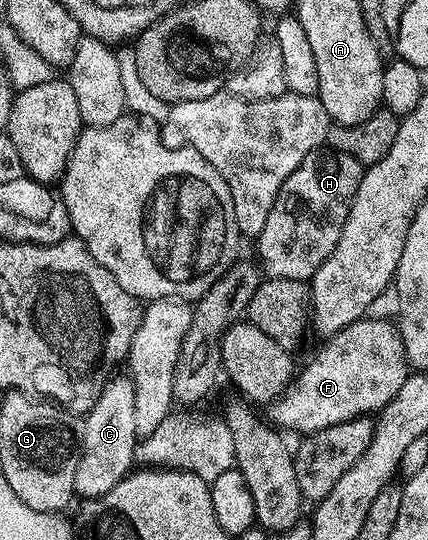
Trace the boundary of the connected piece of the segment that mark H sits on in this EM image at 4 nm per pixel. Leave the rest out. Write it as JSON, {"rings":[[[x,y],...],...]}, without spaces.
{"rings":[[[327,147],[318,148],[310,155],[306,155],[306,159],[302,159],[294,175],[290,175],[290,179],[282,183],[278,191],[278,199],[274,199],[274,207],[270,207],[270,215],[266,215],[266,227],[262,227],[260,236],[254,241],[257,251],[260,252],[259,260],[262,262],[263,272],[268,277],[311,282],[318,267],[322,267],[322,263],[330,259],[342,235],[342,227],[350,215],[352,200],[358,191],[358,183],[362,183],[364,171],[365,166],[361,165],[358,159]]]}

